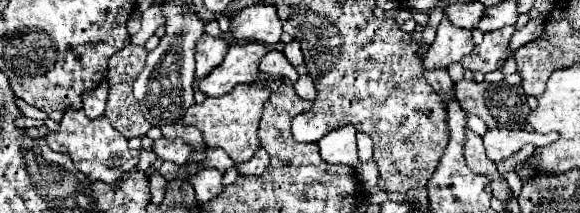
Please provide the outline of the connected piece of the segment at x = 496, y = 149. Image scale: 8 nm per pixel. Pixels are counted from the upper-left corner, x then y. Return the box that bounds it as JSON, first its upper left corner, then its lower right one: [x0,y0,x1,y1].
[483,130,557,162]

